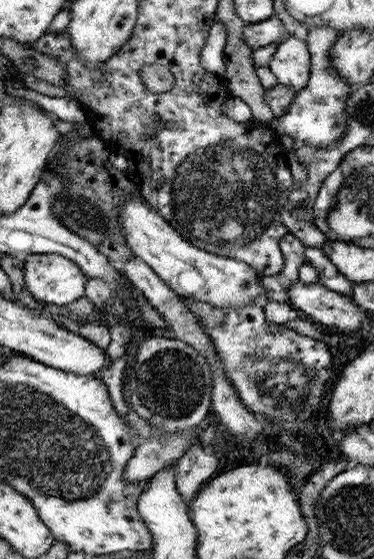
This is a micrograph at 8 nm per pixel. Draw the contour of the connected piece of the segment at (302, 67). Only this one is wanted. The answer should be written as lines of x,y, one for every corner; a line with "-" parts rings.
291,35
280,41
269,67
278,84
286,85
296,94
306,88
312,76
312,54
304,36

